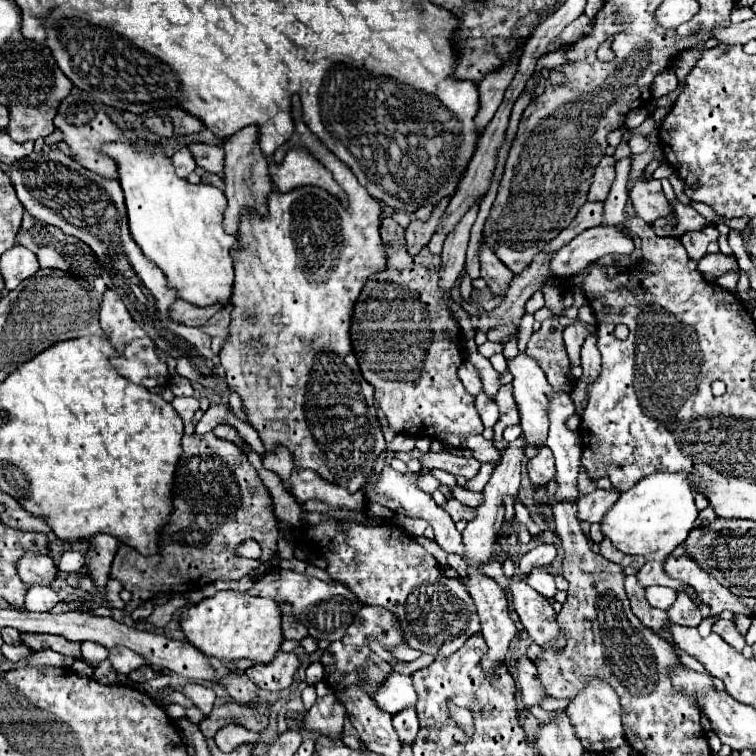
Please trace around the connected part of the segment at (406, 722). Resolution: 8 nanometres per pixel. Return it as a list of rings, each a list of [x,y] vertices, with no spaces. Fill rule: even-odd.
[[[410,706],[398,714],[392,716],[392,724],[400,736],[402,744],[412,744],[416,734],[418,734],[418,716],[416,716],[416,708]]]

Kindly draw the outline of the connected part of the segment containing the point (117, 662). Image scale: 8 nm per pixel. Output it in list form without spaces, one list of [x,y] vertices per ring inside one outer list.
[[[114,646],[110,650],[110,660],[112,660],[116,672],[124,674],[124,676],[128,676],[132,670],[138,670],[140,666],[146,664],[146,660],[142,656],[138,656],[136,652],[128,650],[126,646]]]

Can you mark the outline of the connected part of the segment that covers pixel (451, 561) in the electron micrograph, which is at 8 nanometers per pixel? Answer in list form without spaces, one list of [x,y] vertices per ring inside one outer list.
[[[448,554],[448,566],[452,566],[456,572],[458,572],[458,578],[466,590],[466,582],[464,582],[464,576],[466,576],[466,562],[460,558],[460,556],[454,556],[454,554]]]

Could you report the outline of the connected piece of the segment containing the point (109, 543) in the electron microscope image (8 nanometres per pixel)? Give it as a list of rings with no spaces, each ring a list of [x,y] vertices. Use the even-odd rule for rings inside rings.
[[[98,534],[88,548],[88,566],[92,570],[92,582],[96,588],[106,592],[106,582],[110,578],[110,564],[118,550],[120,542],[114,536]]]

